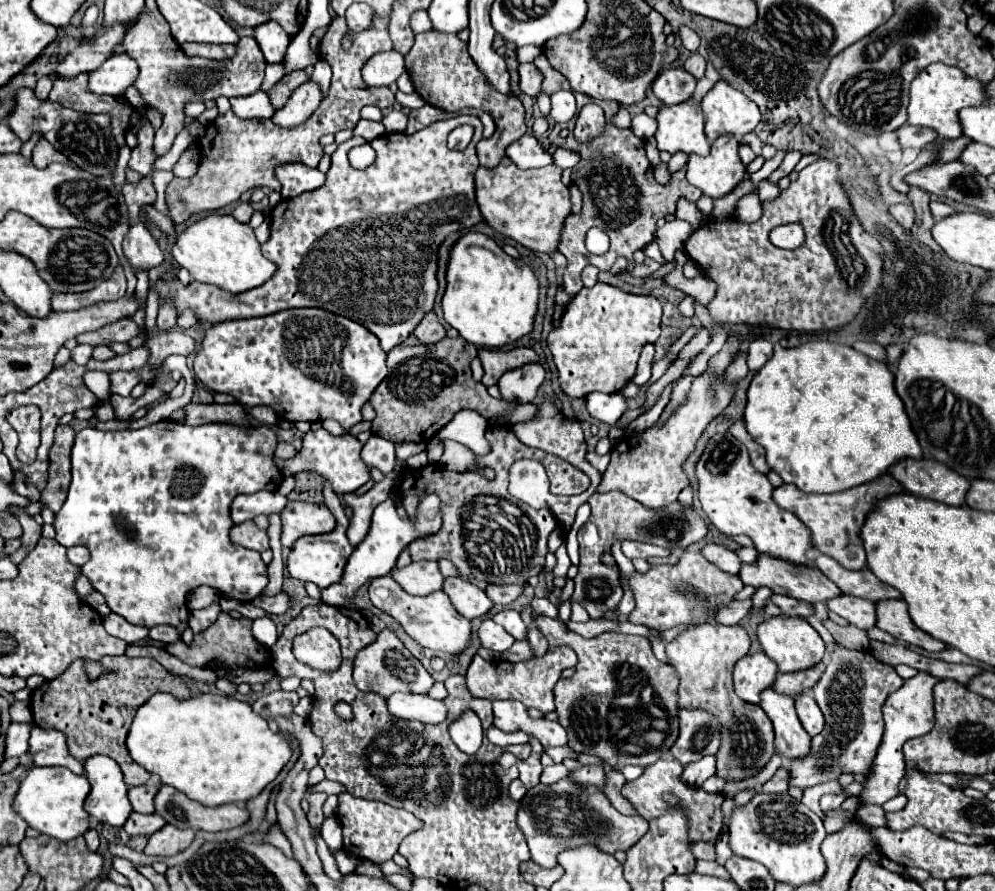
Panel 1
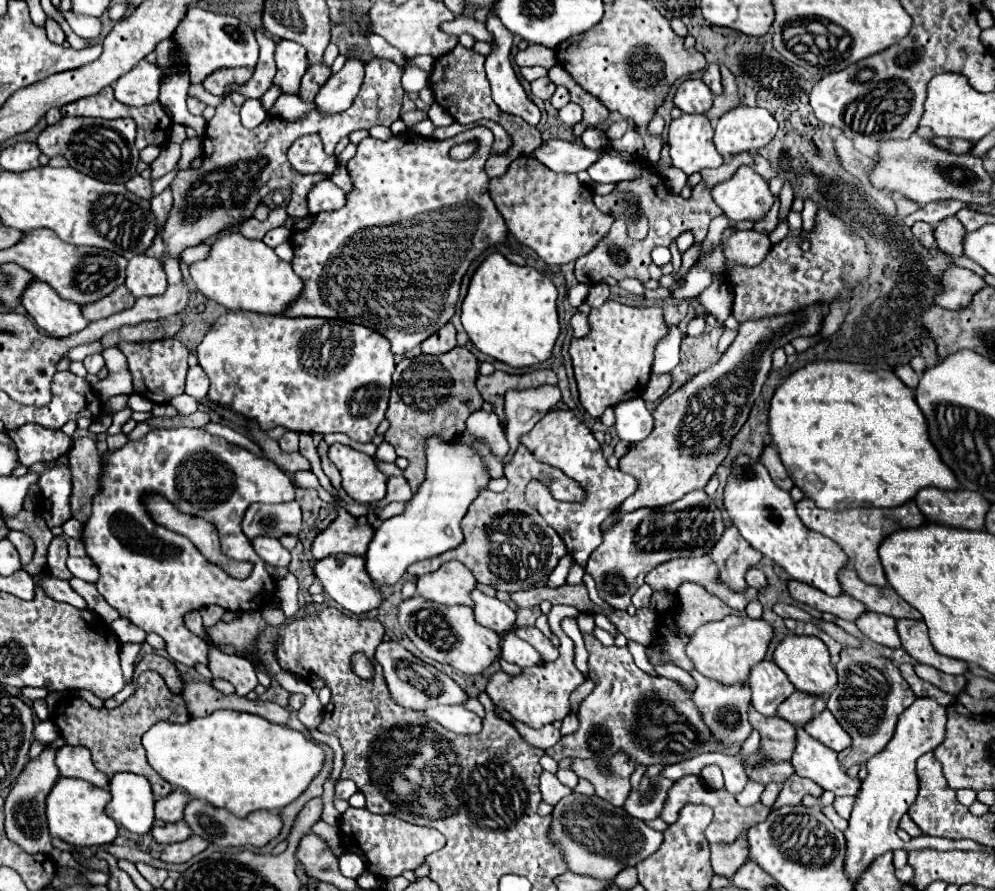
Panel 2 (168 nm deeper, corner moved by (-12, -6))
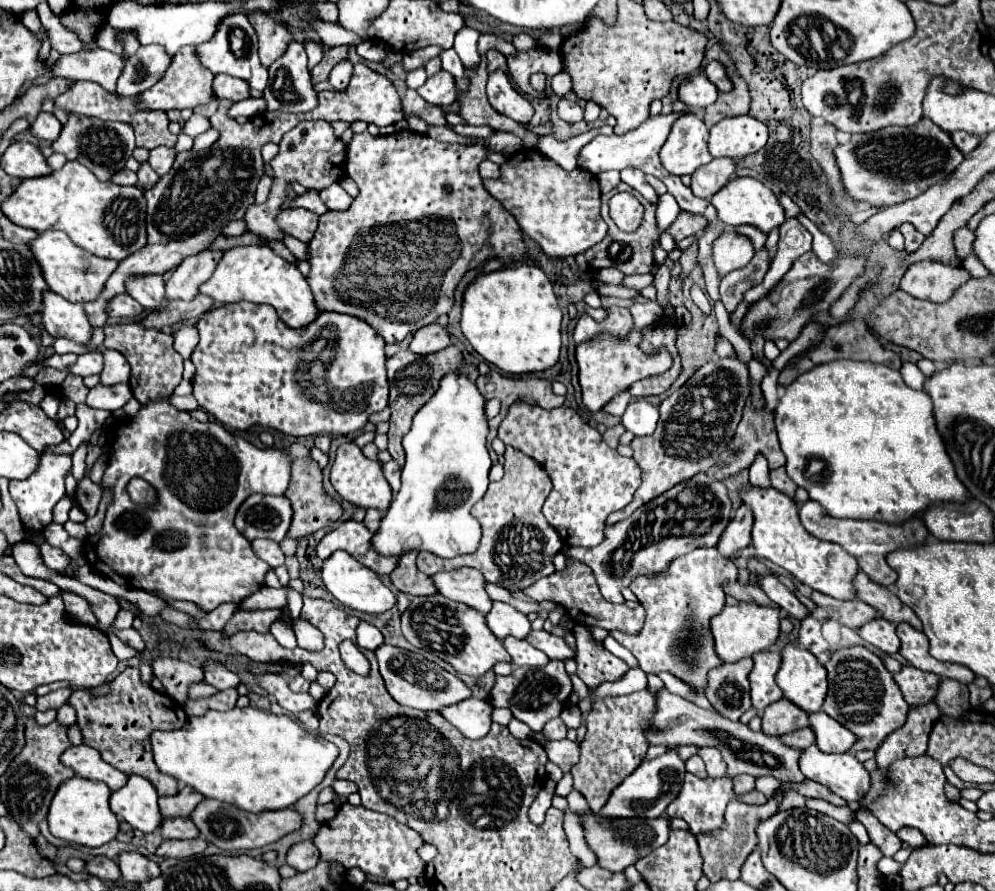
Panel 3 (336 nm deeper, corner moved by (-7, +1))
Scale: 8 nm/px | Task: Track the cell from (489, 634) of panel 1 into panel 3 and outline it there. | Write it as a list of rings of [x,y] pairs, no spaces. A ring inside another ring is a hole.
[[[505,638],[505,640],[503,640],[503,646],[505,646],[505,648],[507,648],[507,652],[511,654],[511,658],[513,658],[513,664],[515,664],[515,666],[541,668],[541,666],[545,666],[545,664],[549,662],[549,658],[547,658],[541,650],[533,648],[533,646],[531,646],[529,642],[525,642],[525,640]]]

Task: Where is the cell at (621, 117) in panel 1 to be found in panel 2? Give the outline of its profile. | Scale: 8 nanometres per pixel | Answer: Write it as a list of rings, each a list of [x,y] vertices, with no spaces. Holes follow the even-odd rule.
[[[620,119],[620,121],[616,121],[616,123],[612,123],[612,125],[608,127],[606,135],[608,135],[608,139],[620,139],[620,137],[626,133],[626,129],[628,129],[626,119]]]

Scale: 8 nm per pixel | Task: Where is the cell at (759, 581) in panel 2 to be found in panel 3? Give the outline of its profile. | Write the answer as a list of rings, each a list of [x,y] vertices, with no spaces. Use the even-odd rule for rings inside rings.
[[[771,574],[763,576],[761,582],[759,582],[759,586],[769,596],[769,600],[775,602],[779,608],[783,608],[789,616],[793,616],[797,620],[805,620],[809,616],[807,606],[801,604],[799,598],[787,586],[783,586],[775,576],[771,576]]]

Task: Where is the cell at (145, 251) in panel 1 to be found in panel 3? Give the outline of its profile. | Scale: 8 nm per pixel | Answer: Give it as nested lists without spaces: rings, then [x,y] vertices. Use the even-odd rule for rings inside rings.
[[[151,276],[151,278],[131,278],[127,282],[127,294],[135,298],[141,306],[145,306],[147,312],[159,310],[165,302],[165,282],[163,276]]]

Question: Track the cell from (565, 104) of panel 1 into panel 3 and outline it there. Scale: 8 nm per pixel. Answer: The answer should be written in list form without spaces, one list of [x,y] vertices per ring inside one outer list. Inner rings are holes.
[[[561,98],[557,112],[565,122],[581,122],[583,120],[583,108],[577,102],[571,102],[565,98]]]

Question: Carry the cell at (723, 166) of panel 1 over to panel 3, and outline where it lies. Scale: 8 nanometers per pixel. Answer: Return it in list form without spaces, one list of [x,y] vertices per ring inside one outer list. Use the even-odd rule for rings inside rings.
[[[731,178],[713,196],[711,202],[713,202],[715,210],[717,210],[719,220],[723,224],[727,224],[727,226],[737,228],[741,224],[749,224],[749,226],[759,228],[763,234],[769,234],[773,228],[779,228],[785,222],[785,212],[783,212],[783,206],[779,204],[779,198],[755,178]]]

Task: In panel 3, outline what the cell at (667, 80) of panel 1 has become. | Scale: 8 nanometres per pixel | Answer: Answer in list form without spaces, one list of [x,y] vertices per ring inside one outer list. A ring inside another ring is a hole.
[[[697,74],[685,82],[681,82],[679,86],[679,100],[683,100],[687,106],[691,108],[707,108],[709,104],[713,104],[719,96],[717,86],[705,76],[705,74]]]

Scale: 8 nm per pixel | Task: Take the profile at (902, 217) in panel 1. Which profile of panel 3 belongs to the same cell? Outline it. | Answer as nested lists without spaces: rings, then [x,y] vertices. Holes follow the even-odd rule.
[[[903,224],[903,226],[899,228],[899,232],[901,232],[903,238],[905,238],[905,252],[915,252],[915,250],[921,246],[921,242],[925,240],[923,234],[919,234],[913,226],[907,226],[907,224]]]

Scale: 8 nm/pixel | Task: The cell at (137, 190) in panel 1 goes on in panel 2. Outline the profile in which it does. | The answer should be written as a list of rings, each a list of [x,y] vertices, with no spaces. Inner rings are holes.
[[[134,175],[130,181],[126,181],[126,187],[128,187],[128,191],[132,191],[138,197],[152,199],[152,181],[148,181],[140,175]]]

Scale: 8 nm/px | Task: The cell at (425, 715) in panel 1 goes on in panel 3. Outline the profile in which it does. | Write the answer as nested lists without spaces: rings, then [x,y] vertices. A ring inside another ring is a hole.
[[[467,698],[455,706],[447,706],[441,710],[441,714],[457,728],[463,736],[471,740],[483,738],[491,730],[491,712],[493,706],[487,700],[479,698]]]

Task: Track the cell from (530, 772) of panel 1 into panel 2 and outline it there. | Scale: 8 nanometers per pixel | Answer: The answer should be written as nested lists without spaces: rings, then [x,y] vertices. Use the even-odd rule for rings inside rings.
[[[544,771],[544,773],[540,775],[540,793],[542,793],[542,799],[544,799],[548,805],[556,805],[562,797],[570,795],[572,789],[564,787],[554,773]]]

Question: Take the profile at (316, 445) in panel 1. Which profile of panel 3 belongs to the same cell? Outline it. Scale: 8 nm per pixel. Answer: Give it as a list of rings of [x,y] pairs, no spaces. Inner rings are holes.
[[[341,444],[337,450],[337,458],[333,462],[331,468],[331,484],[333,488],[339,492],[339,496],[347,502],[351,502],[353,506],[359,508],[375,508],[381,512],[387,512],[389,504],[391,504],[391,486],[387,484],[383,470],[381,470],[381,462],[377,460],[369,460],[363,456],[361,448],[355,444]]]

